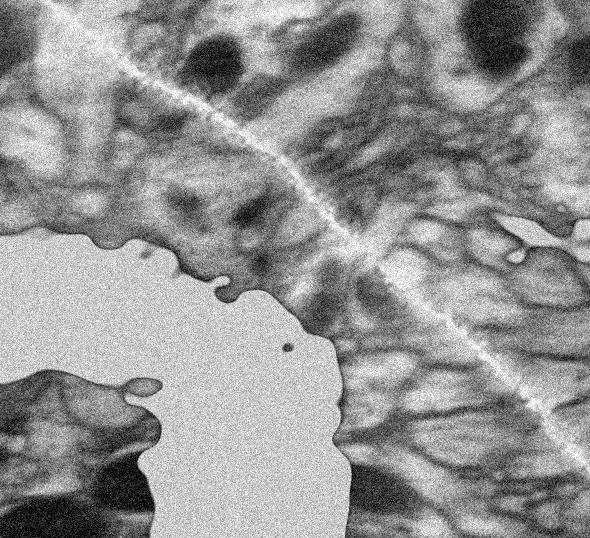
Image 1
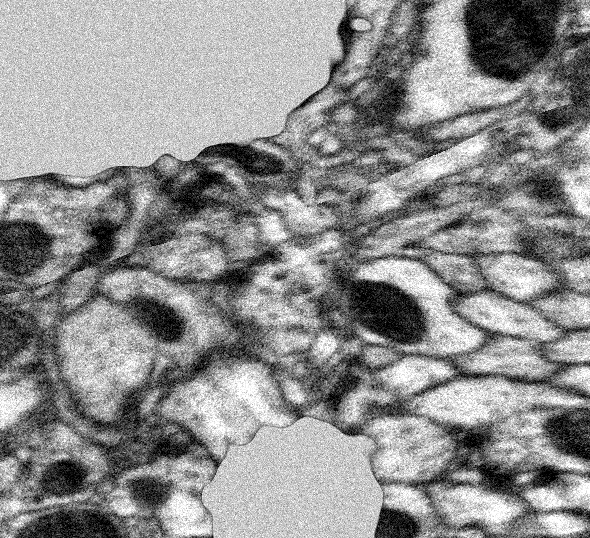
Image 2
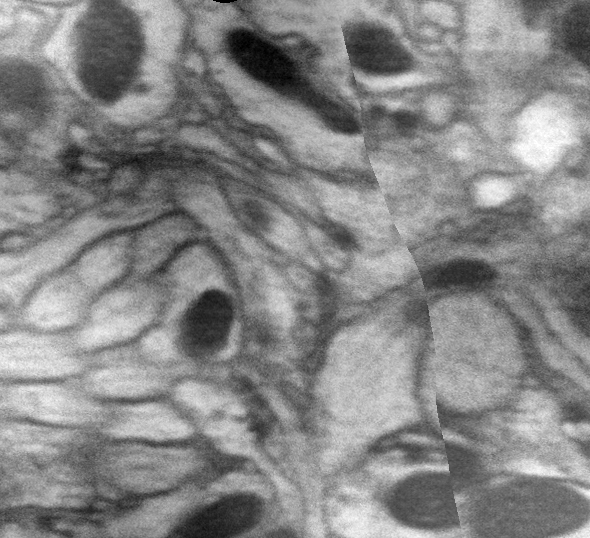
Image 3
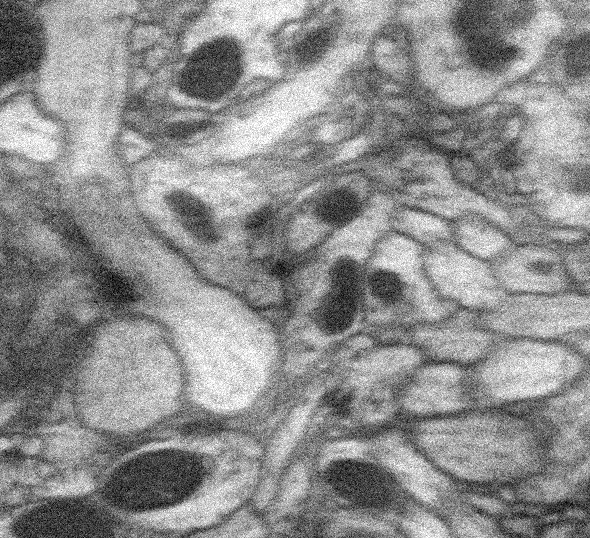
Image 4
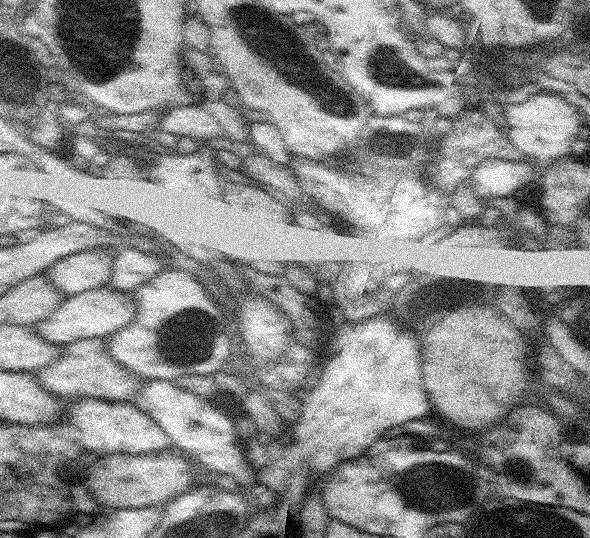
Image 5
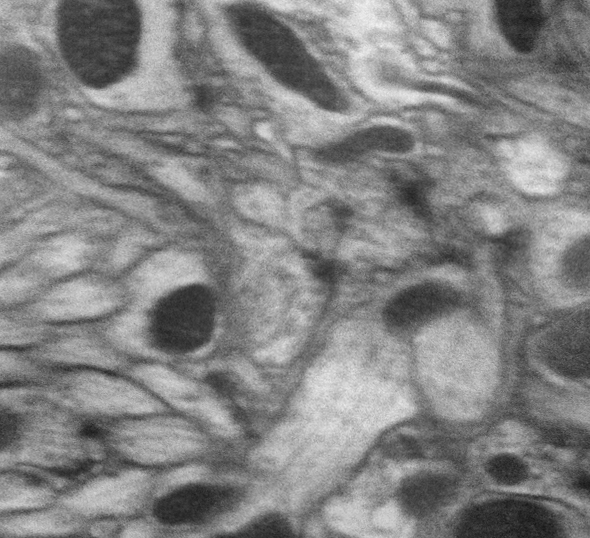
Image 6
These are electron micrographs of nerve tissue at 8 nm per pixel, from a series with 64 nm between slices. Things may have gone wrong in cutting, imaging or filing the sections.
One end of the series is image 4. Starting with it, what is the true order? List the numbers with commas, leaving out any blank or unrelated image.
4, 1, 3, 5, 6, 2

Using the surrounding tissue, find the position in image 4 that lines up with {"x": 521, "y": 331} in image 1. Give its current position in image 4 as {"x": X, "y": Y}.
{"x": 506, "y": 315}

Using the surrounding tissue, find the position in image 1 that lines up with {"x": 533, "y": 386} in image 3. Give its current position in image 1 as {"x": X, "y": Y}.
{"x": 51, "y": 397}

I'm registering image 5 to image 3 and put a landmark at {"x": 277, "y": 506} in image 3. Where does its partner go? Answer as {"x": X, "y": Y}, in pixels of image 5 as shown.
{"x": 260, "y": 517}

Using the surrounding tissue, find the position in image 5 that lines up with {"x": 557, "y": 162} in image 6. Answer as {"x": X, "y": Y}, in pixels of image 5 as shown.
{"x": 559, "y": 125}

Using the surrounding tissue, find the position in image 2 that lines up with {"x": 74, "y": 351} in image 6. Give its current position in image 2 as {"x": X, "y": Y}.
{"x": 500, "y": 361}

